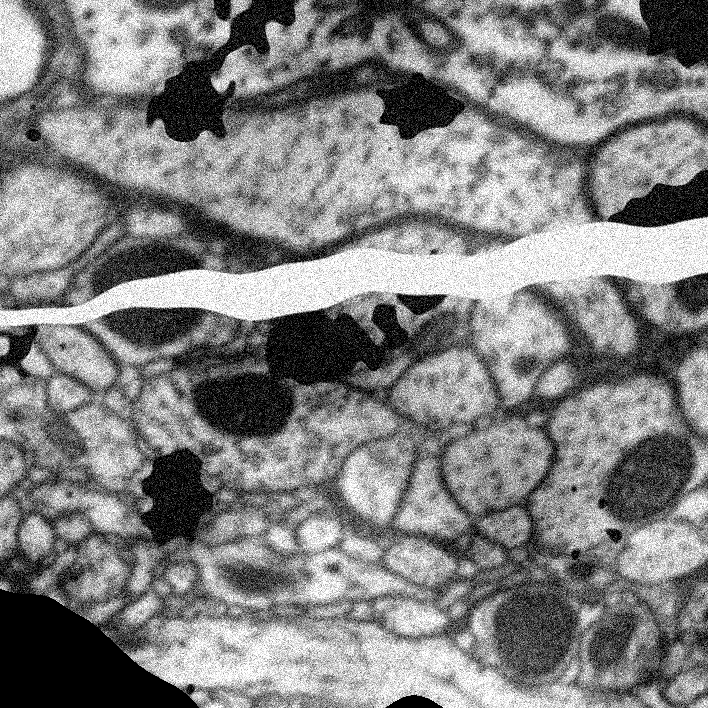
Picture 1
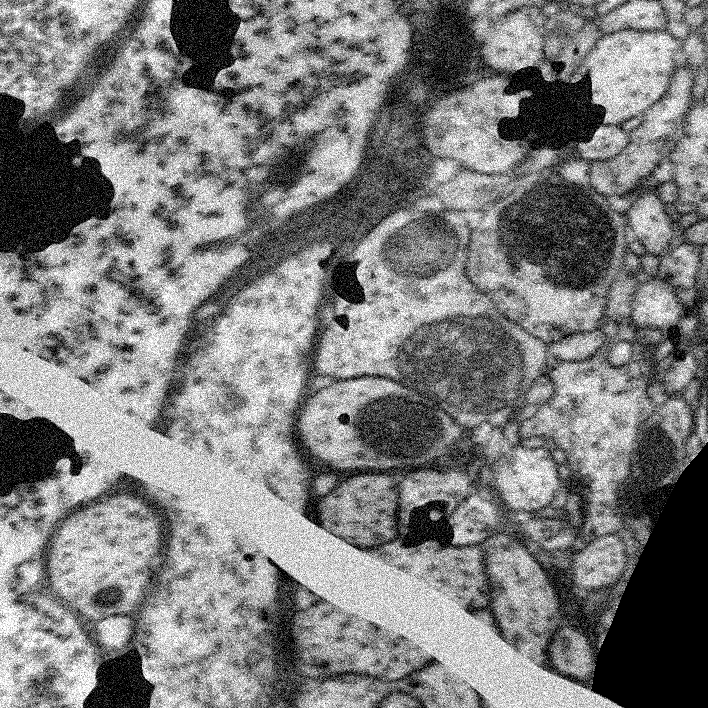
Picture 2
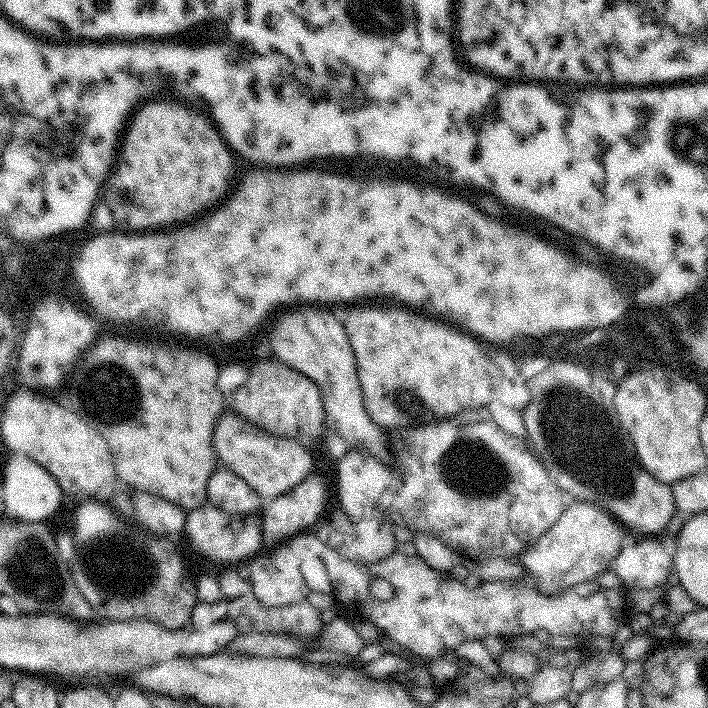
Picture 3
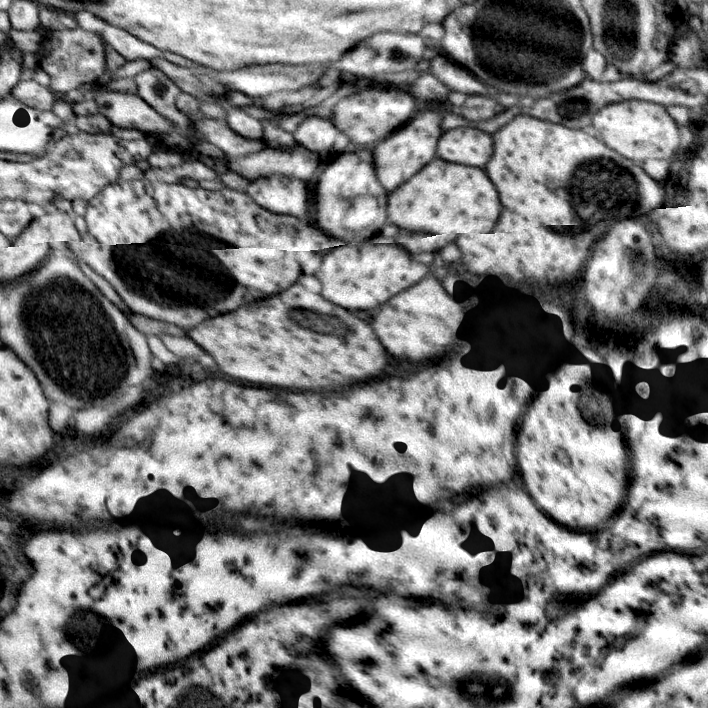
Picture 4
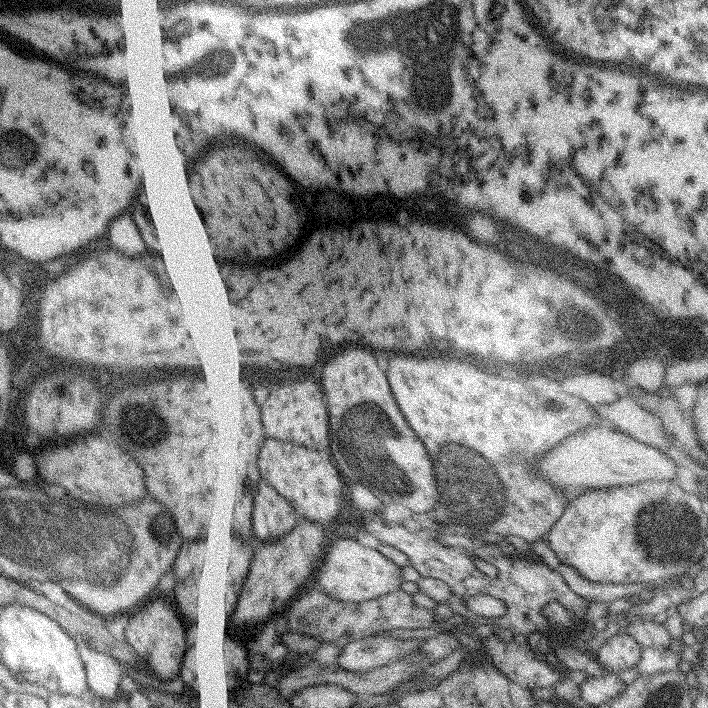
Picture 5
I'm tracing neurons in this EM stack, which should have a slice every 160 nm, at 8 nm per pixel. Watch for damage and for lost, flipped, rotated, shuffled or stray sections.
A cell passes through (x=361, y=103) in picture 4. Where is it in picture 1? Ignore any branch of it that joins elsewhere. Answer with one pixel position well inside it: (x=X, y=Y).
(x=416, y=559)

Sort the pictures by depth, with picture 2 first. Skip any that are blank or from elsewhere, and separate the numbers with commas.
2, 5, 3, 4, 1

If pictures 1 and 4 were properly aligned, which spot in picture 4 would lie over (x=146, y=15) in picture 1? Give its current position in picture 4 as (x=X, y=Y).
(x=85, y=612)

